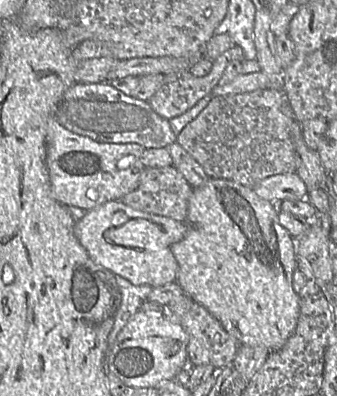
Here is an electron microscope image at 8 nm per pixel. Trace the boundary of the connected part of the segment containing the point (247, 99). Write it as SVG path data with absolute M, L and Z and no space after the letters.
M266 88L214 96L199 115L177 135L178 142L210 178L254 187L263 179L297 169L293 111L284 92Z

